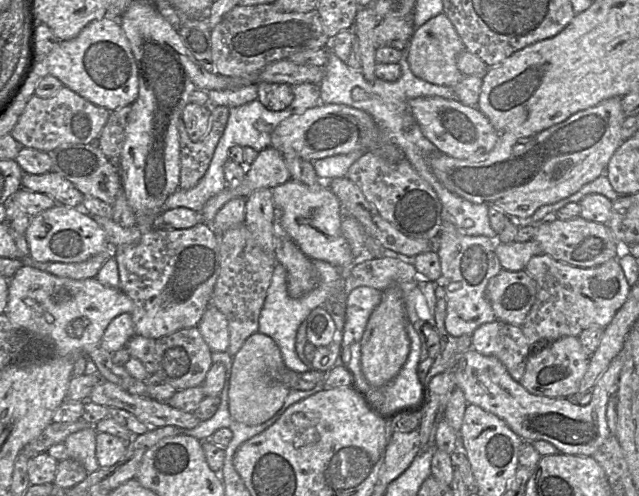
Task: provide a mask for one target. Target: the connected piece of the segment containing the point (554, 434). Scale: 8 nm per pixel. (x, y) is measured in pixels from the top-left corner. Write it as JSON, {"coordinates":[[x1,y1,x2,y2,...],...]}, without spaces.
{"coordinates":[[473,349,460,356,454,367,454,375,456,386,463,391,467,404,477,405,498,416,524,441,543,440,563,454,592,456,611,435,606,408,610,397,617,394,623,365,622,349,591,389,591,399,586,405,578,405,572,398,531,394,511,377,498,358,482,355]]}

